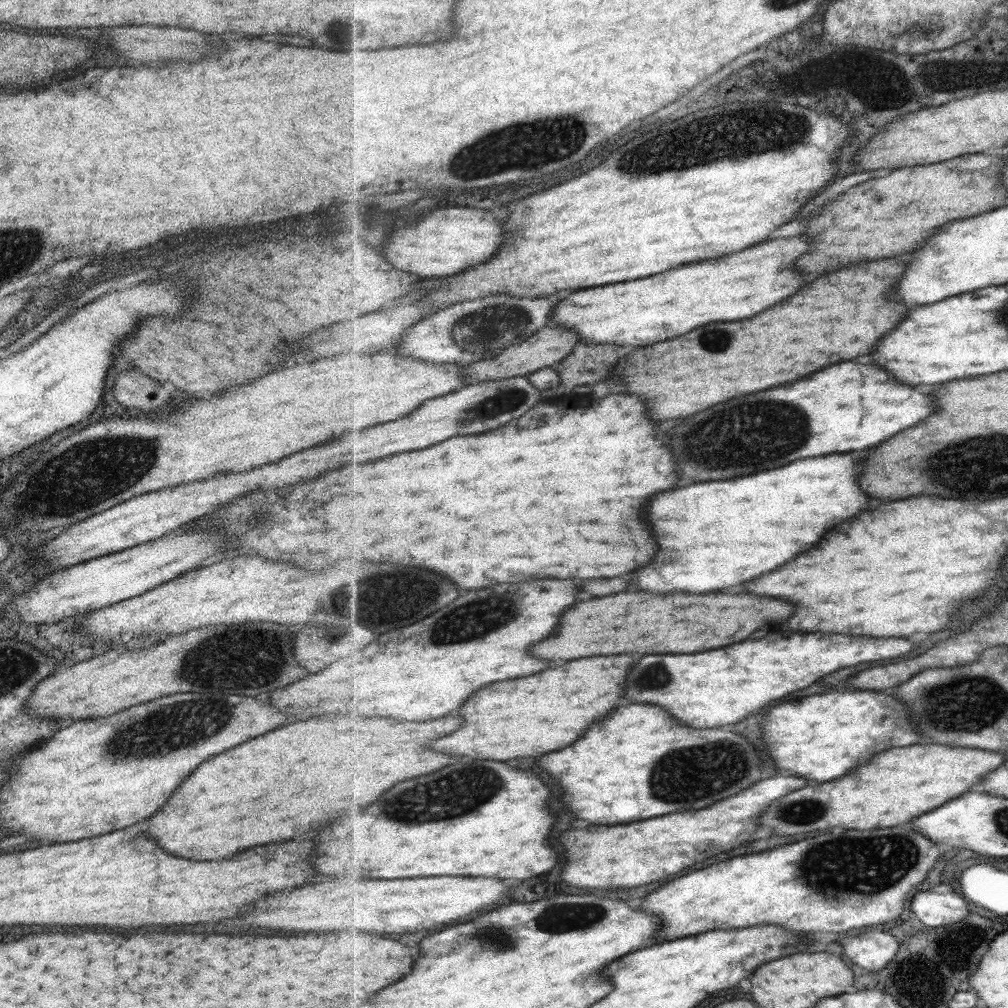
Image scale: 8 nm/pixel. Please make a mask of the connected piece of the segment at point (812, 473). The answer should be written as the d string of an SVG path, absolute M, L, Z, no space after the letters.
M837 454L797 460L781 470L775 468L755 476L693 484L691 488L687 486L675 490L675 498L673 492L663 492L649 506L649 520L653 524L653 532L657 532L657 540L661 540L661 552L647 568L635 572L635 584L649 592L687 590L693 594L703 594L731 588L733 584L737 586L739 582L749 582L755 576L759 578L767 572L775 572L801 552L813 550L837 524L853 520L861 516L863 510L869 510L871 496L867 496L859 484L861 472L863 456Z

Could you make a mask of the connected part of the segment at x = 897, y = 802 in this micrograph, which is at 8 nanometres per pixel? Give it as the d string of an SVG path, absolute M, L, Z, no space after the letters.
M919 744L899 750L893 748L877 756L871 764L867 764L867 768L861 766L857 772L851 772L851 776L837 780L835 788L833 782L819 786L819 790L815 790L815 786L807 786L789 794L787 800L777 800L777 804L773 804L773 808L761 816L761 824L773 828L777 836L805 834L841 824L855 830L891 828L911 822L925 812L933 812L941 804L964 796L971 786L981 782L1001 764L1005 764L1005 756L1001 752L979 748L951 748L941 744L929 744L929 750L927 746Z

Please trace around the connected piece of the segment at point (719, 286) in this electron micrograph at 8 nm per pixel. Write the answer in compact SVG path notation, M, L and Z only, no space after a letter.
M781 238L763 242L733 256L727 254L717 260L691 263L685 268L675 268L673 272L649 276L639 280L639 284L637 280L631 280L608 284L605 288L579 290L555 306L550 324L575 329L579 343L587 345L613 342L623 346L647 346L677 338L709 322L753 318L785 298L795 296L799 292L799 284L801 288L805 286L805 278L801 274L799 282L799 272L793 262L807 254L811 246L811 238Z

